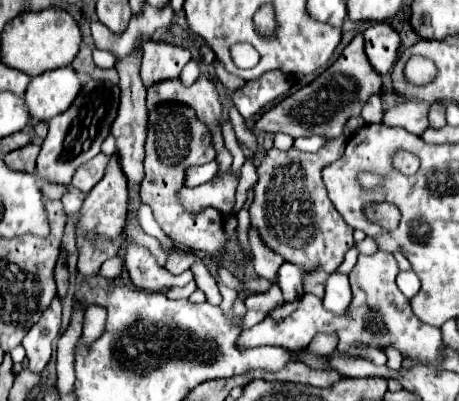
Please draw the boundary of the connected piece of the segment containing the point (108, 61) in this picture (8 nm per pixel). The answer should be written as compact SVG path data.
M96 48L96 50L94 50L94 64L96 64L98 68L102 68L102 70L106 70L106 68L114 68L116 58L114 58L114 54Z

